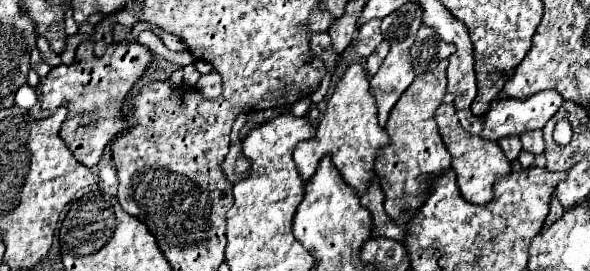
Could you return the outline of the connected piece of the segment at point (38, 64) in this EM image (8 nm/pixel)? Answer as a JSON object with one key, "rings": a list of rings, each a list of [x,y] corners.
{"rings":[[[34,48],[32,50],[32,56],[30,56],[30,64],[32,64],[32,68],[38,72],[38,76],[40,78],[44,78],[44,76],[48,76],[48,72],[50,72],[50,66],[40,58],[40,54],[38,54],[38,48]]]}

